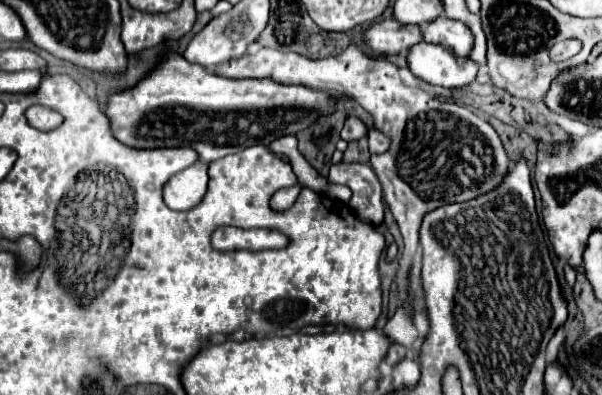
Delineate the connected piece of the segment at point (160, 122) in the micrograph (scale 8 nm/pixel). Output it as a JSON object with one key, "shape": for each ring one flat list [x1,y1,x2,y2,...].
{"shape":[[169,53,137,87,111,95,105,107,115,137,125,145,185,145,199,153,201,159,195,165,171,177,163,187,163,200,173,211,189,211,205,197,209,163,227,153,237,153,251,145,269,145,277,137,299,133,319,117,327,117,335,111,337,99,329,93,305,85,285,85,273,79,227,79,175,53]]}

